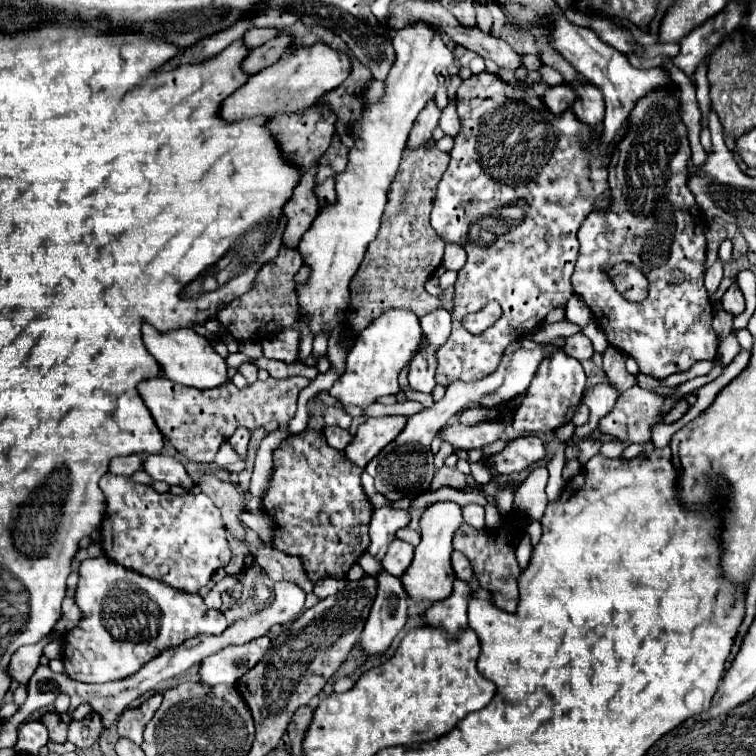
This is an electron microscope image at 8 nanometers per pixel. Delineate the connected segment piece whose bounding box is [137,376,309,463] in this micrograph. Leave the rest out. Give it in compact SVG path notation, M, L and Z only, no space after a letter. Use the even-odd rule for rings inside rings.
M295 376L287 379L265 379L257 381L245 389L237 389L231 381L223 387L199 391L179 383L171 383L167 377L155 377L139 383L139 395L143 397L147 409L151 411L159 431L169 439L169 443L187 459L197 463L213 463L215 453L221 443L227 441L237 427L249 431L263 427L269 421L281 423L283 433L287 431L289 419L297 409L297 395L303 387L309 385L309 379Z

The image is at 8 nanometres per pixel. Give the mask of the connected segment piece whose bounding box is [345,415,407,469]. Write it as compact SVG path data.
M369 417L363 425L359 425L353 443L345 449L345 457L359 465L361 469L385 447L389 445L405 427L407 417Z

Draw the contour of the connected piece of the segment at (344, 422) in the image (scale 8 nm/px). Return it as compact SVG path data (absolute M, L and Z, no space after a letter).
M329 407L329 409L325 411L325 423L327 423L327 425L333 425L333 427L349 429L351 417L349 417L343 409L339 409L339 407Z

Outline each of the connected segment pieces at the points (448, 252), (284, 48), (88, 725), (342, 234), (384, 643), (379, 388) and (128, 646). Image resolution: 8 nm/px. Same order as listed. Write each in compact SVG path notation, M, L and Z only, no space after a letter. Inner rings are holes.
M449 243L445 247L442 265L447 270L458 272L466 263L466 259L466 252L461 246L457 245L457 243L453 243L453 245Z
M281 35L277 39L271 39L259 47L255 47L249 57L243 61L243 69L253 75L259 73L263 67L269 67L277 63L285 53L289 51L289 35Z
M95 711L89 713L89 717L85 719L71 719L67 727L69 727L69 741L75 743L79 749L91 747L103 731L101 715L97 715Z
M425 21L399 29L393 37L393 47L397 59L385 79L381 101L365 105L359 121L353 125L351 137L355 147L347 155L345 173L339 173L335 179L337 199L319 209L313 225L297 247L303 265L311 269L309 279L295 287L299 303L297 323L307 323L313 337L321 333L329 337L339 325L339 313L349 305L349 281L359 269L367 245L379 231L381 213L387 203L387 189L399 169L401 153L407 145L413 123L439 87L435 71L441 65L453 67L453 53L447 49L441 31L433 29Z
M381 571L377 581L377 599L359 639L365 657L383 655L407 621L407 593L403 583L387 571Z
M393 309L393 311L381 313L355 339L355 345L347 353L347 369L329 389L329 395L333 395L341 407L349 407L349 405L367 407L375 403L375 399L381 395L399 393L397 377L401 369L411 361L415 351L419 349L421 339L423 335L419 327L419 317L413 315L413 311Z
M109 557L81 563L75 601L83 617L79 625L63 637L63 663L67 675L81 683L123 679L171 645L181 645L199 633L219 635L227 629L225 615L207 607L199 595L173 591L173 587L145 579L145 575L121 567Z

